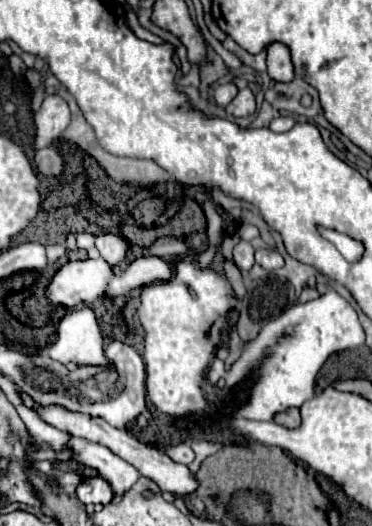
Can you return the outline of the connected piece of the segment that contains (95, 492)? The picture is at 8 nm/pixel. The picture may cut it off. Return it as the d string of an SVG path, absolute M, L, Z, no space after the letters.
M83 478L81 484L75 488L75 494L83 504L107 504L107 502L111 502L109 484L103 478Z

